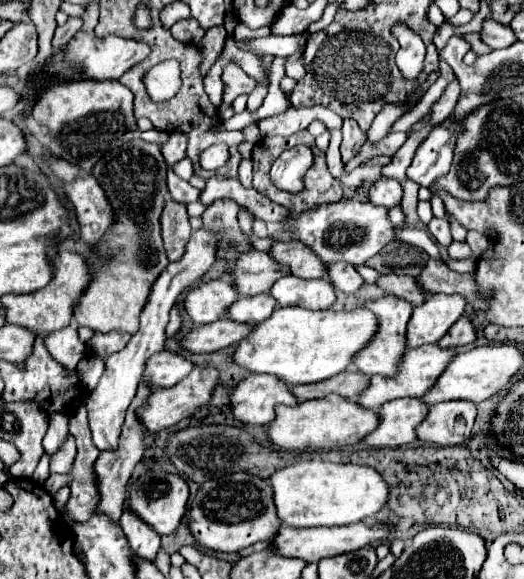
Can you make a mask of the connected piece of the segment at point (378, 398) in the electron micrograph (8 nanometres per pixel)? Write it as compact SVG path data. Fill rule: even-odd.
M424 345L424 347L404 351L398 373L392 377L390 375L372 375L368 387L360 393L356 403L364 409L376 411L380 405L400 399L400 397L422 397L436 383L436 377L440 377L440 373L444 371L444 365L448 365L448 361L452 361L452 355L456 355L454 349L440 349L438 345Z

